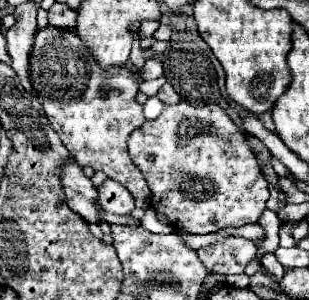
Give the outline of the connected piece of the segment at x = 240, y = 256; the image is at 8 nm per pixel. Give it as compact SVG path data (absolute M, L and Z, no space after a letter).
M228 237L220 243L200 247L196 253L210 273L232 275L232 273L244 273L246 265L256 255L256 245L242 237Z

